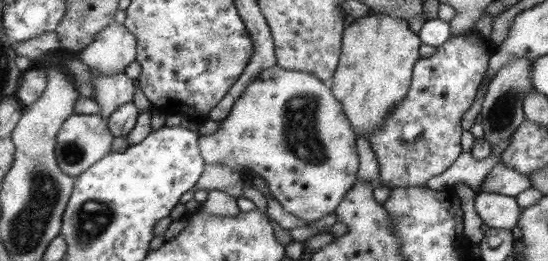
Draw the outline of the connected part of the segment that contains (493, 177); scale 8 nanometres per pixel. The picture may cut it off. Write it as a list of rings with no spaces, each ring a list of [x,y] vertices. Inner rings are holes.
[[[500,163],[485,178],[480,192],[503,193],[507,196],[516,197],[531,187],[532,181],[529,177]]]

